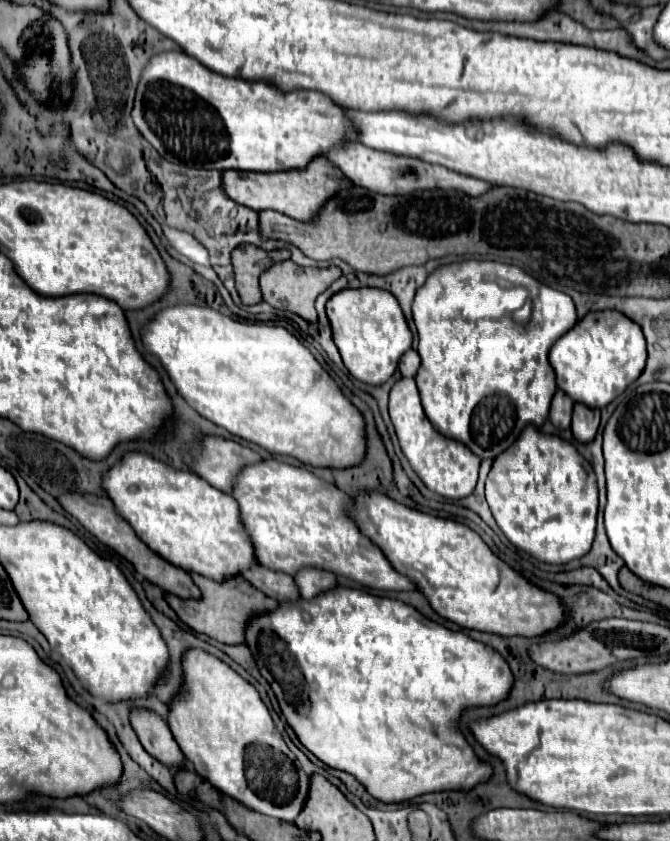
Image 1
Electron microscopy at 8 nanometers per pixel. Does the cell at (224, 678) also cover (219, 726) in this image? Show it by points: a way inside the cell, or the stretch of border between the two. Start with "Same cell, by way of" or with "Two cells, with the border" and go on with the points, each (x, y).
Same cell, by way of (220, 702)

